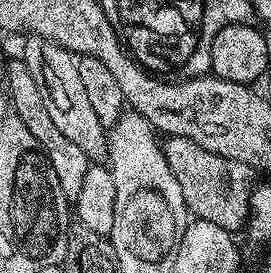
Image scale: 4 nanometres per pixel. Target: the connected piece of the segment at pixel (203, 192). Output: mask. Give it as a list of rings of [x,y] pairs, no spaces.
[[[166,136],[163,148],[175,179],[179,179],[185,206],[196,220],[215,223],[215,227],[223,227],[231,234],[236,234],[237,229],[246,228],[251,216],[249,198],[255,188],[255,173],[247,163],[215,155],[199,147],[199,143],[182,137]]]

